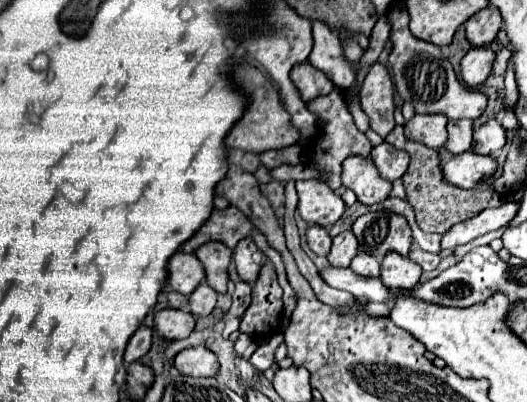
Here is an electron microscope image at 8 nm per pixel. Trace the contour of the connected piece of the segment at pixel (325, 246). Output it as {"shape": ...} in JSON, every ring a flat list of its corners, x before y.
{"shape":[[309,226,307,232,305,232,305,238,307,238,307,244,309,248,315,252,315,254,321,254,321,256,327,256,329,250,331,250,331,236,325,228,321,226]]}

